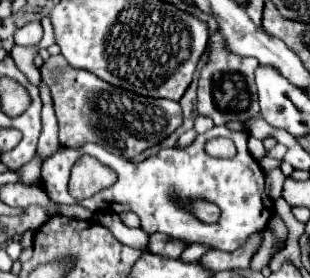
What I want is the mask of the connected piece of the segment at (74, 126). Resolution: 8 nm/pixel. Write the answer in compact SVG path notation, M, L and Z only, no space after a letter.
M62 55L44 59L40 75L52 95L62 147L82 147L86 143L98 143L118 157L132 159L144 149L162 143L182 125L180 103L170 99L142 97L126 89L108 85L86 69L74 69Z

